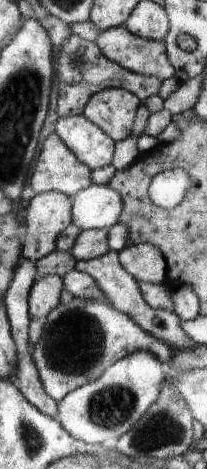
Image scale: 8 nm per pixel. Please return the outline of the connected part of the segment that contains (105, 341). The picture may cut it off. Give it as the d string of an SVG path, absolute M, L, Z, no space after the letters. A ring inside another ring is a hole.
M73 297L69 304L63 305L61 303L48 314L42 337L34 347L33 357L47 394L53 397L55 401L61 402L75 390L84 387L89 382L100 379L108 368L111 368L121 359L133 353L144 351L153 353L156 357L159 357L161 362L169 363L175 356L176 348L142 329L133 318L114 309L107 302Z

